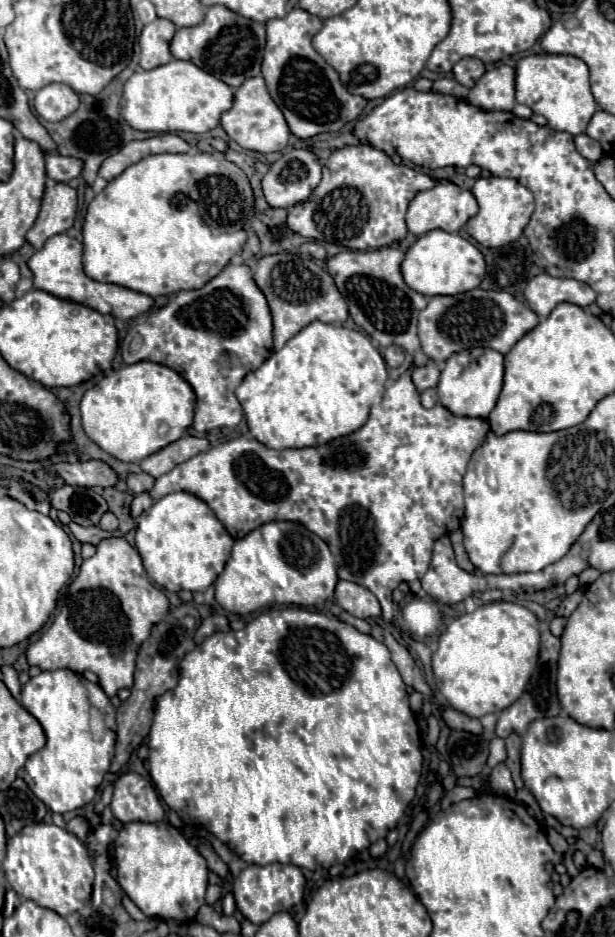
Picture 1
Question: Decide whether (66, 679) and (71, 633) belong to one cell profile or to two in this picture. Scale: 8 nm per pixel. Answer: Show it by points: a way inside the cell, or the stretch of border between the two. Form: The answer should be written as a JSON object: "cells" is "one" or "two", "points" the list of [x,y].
{"cells":"two","points":[[42,671],[69,669],[73,670],[73,672],[83,673]]}

